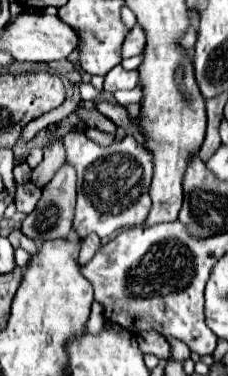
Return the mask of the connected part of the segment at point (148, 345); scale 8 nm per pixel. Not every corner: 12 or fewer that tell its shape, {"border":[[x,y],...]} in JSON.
{"border":[[139,333],[139,349],[162,360],[171,347],[159,333]]}

